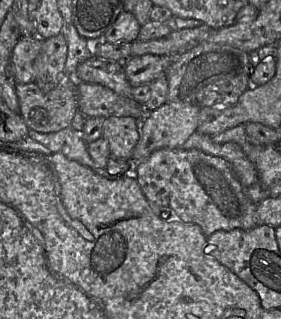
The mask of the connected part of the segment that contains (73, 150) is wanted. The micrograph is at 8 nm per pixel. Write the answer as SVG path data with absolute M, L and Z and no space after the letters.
M72 126L50 133L40 133L29 129L28 137L38 141L52 153L61 152L67 158L84 166L93 167L95 163L89 155L82 131L77 131Z

